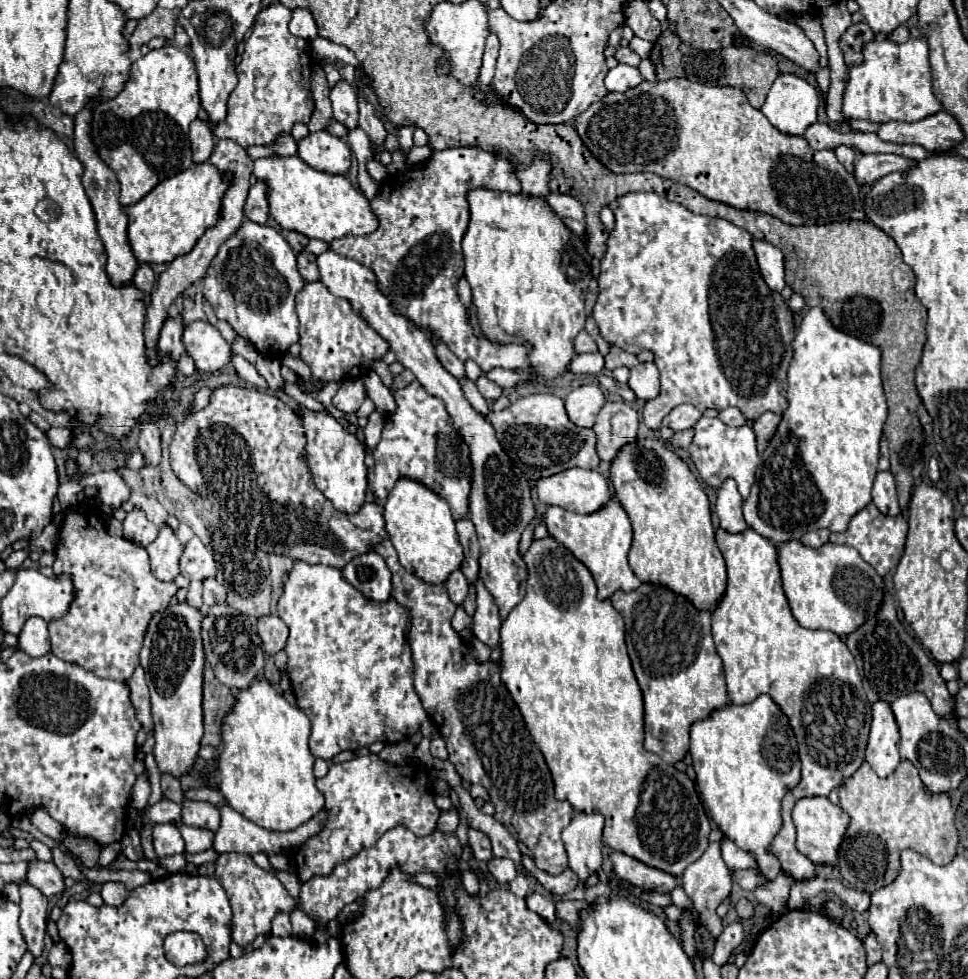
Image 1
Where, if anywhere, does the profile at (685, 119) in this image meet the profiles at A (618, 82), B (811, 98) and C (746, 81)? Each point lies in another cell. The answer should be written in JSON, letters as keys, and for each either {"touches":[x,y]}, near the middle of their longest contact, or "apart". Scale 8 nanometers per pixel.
{"A":{"touches":[628,90]},"B":{"touches":[776,127]},"C":{"touches":[714,85]}}

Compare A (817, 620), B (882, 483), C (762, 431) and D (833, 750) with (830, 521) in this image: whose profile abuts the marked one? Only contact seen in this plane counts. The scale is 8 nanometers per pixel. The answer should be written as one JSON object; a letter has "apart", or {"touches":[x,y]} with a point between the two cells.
{"A":{"touches":[786,541]},"B":{"touches":[872,486]},"C":{"touches":[773,434]},"D":{"touches":[762,535]}}

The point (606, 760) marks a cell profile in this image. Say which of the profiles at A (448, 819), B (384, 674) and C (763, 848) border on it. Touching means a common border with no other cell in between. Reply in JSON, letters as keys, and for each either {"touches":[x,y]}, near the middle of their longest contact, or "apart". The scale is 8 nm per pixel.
{"A":"apart","B":"apart","C":{"touches":[703,803]}}

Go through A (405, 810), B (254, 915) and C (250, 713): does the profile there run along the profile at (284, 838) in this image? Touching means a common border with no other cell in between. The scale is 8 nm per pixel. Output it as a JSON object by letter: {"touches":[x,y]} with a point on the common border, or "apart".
{"A":{"touches":[312,835]},"B":{"touches":[235,851]},"C":{"touches":[267,829]}}

